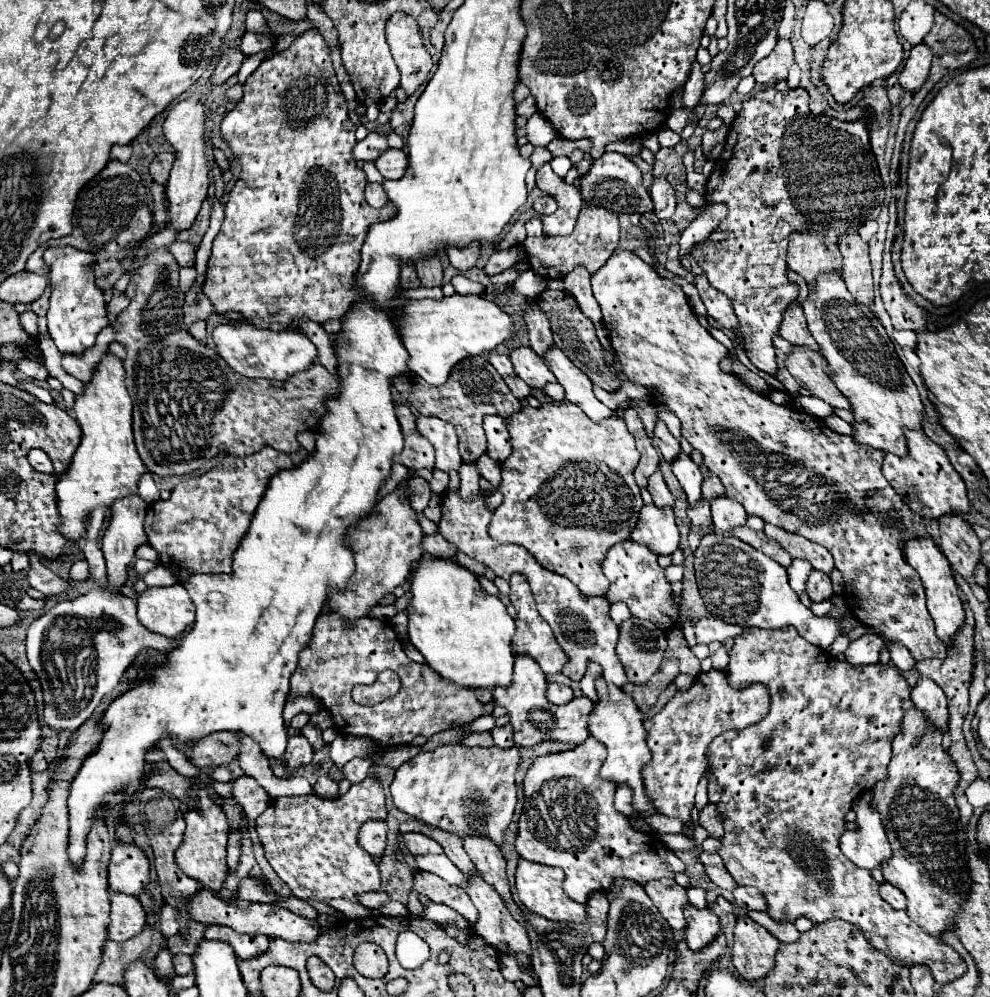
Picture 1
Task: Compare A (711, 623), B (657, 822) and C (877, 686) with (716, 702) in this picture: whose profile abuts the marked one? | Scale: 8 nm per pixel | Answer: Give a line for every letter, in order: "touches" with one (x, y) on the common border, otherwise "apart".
A: apart
B: touches (671, 816)
C: touches (746, 726)

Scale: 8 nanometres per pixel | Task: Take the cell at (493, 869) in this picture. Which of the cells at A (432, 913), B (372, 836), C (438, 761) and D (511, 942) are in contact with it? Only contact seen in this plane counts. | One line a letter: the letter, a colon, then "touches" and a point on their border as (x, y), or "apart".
A: apart
B: apart
C: touches (486, 835)
D: touches (492, 885)

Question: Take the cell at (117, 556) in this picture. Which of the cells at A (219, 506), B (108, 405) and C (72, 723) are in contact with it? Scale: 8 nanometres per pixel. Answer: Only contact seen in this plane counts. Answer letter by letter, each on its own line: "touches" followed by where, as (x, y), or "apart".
A: touches (144, 524)
B: touches (122, 498)
C: touches (113, 591)

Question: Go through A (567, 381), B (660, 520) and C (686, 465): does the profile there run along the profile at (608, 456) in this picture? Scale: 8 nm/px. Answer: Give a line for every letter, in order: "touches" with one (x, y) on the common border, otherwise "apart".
A: touches (585, 413)
B: touches (637, 520)
C: apart

